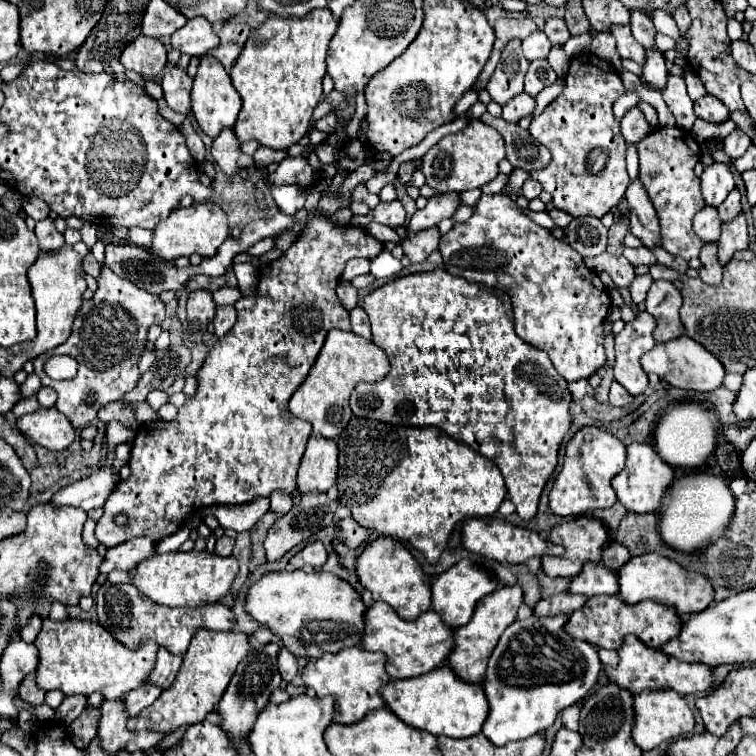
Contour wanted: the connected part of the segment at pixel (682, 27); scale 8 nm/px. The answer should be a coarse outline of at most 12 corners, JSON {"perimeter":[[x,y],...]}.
{"perimeter":[[682,3],[675,11],[673,18],[679,33],[687,37],[687,29],[692,19]]}

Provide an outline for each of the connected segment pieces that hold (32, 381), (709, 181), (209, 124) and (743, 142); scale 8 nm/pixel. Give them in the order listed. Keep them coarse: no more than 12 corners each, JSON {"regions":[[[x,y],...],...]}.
{"regions":[[[35,373],[21,385],[21,399],[37,393],[41,387]],[[727,163],[703,169],[701,189],[707,205],[717,207],[735,181]],[[203,55],[193,115],[209,137],[233,127],[241,97],[223,65]],[[741,129],[723,141],[725,153],[737,159],[751,145]]]}

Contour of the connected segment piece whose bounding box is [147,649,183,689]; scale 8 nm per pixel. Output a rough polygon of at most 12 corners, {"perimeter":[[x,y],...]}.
{"perimeter":[[159,649],[151,683],[171,687],[183,655]]}

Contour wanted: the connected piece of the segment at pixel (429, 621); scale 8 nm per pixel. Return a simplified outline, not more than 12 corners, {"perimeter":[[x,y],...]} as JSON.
{"perimeter":[[377,601],[363,645],[393,679],[445,663],[453,629],[435,611],[405,621]]}

